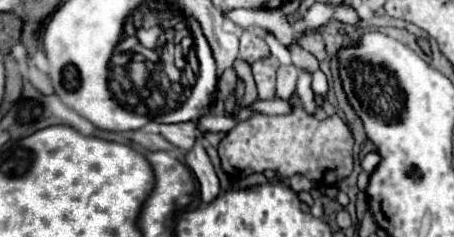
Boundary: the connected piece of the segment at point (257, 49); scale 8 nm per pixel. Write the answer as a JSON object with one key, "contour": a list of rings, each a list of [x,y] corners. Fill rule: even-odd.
{"contour":[[[243,31],[241,33],[241,47],[239,47],[239,57],[243,61],[247,61],[249,65],[259,61],[259,59],[265,59],[269,57],[271,51],[269,51],[269,45],[267,41],[257,35],[257,33],[251,33],[251,31]]]}

